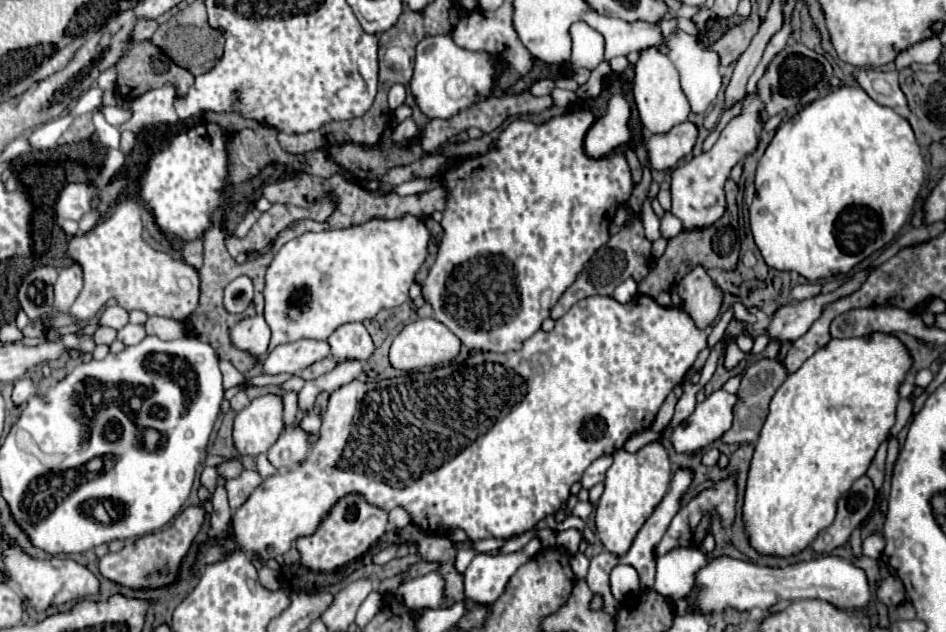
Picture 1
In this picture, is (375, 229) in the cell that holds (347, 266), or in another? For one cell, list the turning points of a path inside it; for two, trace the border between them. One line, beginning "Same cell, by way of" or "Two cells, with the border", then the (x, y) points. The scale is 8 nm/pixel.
Same cell, by way of (367, 251)

